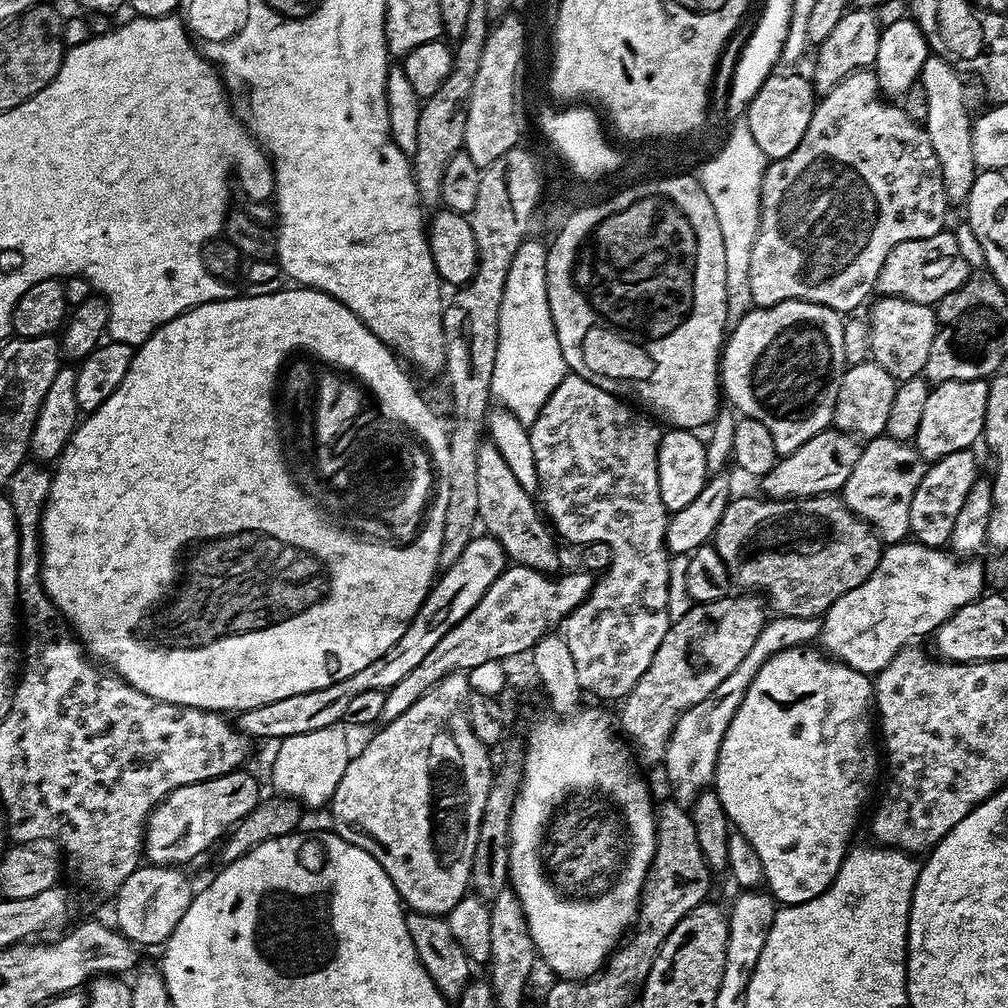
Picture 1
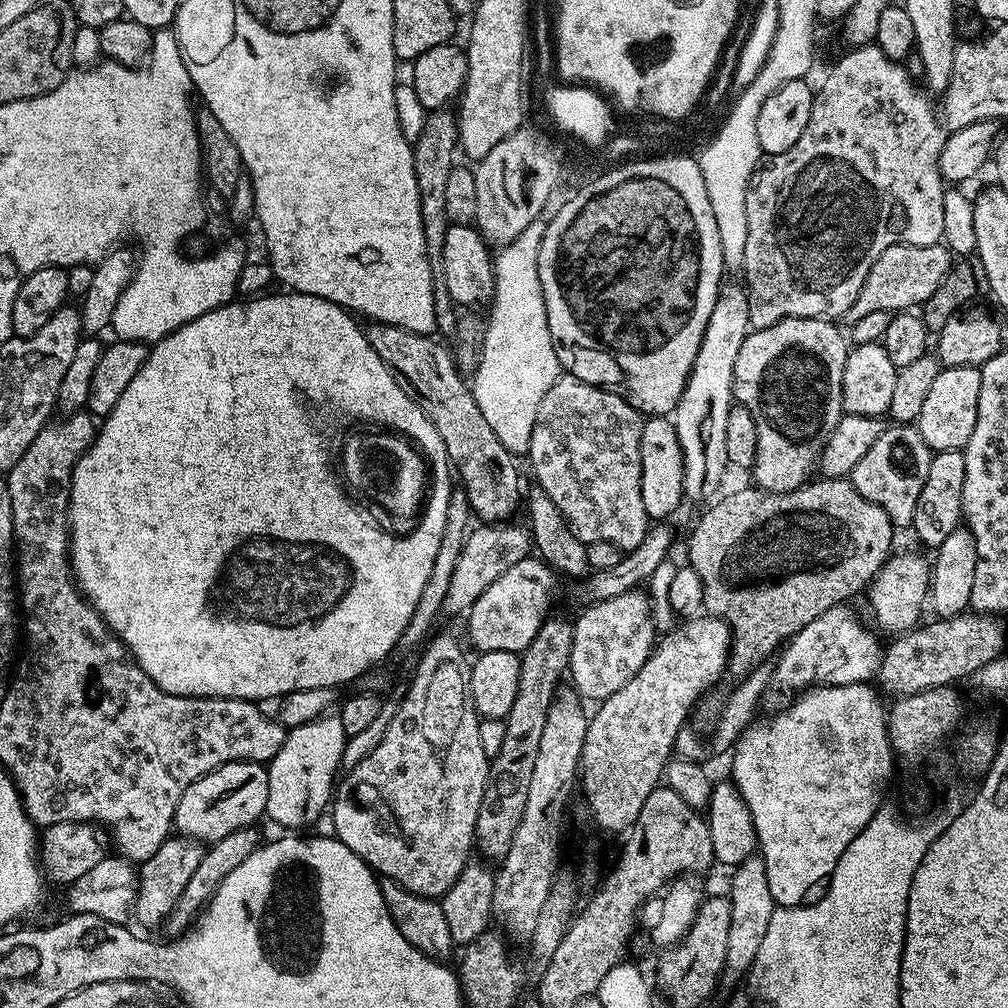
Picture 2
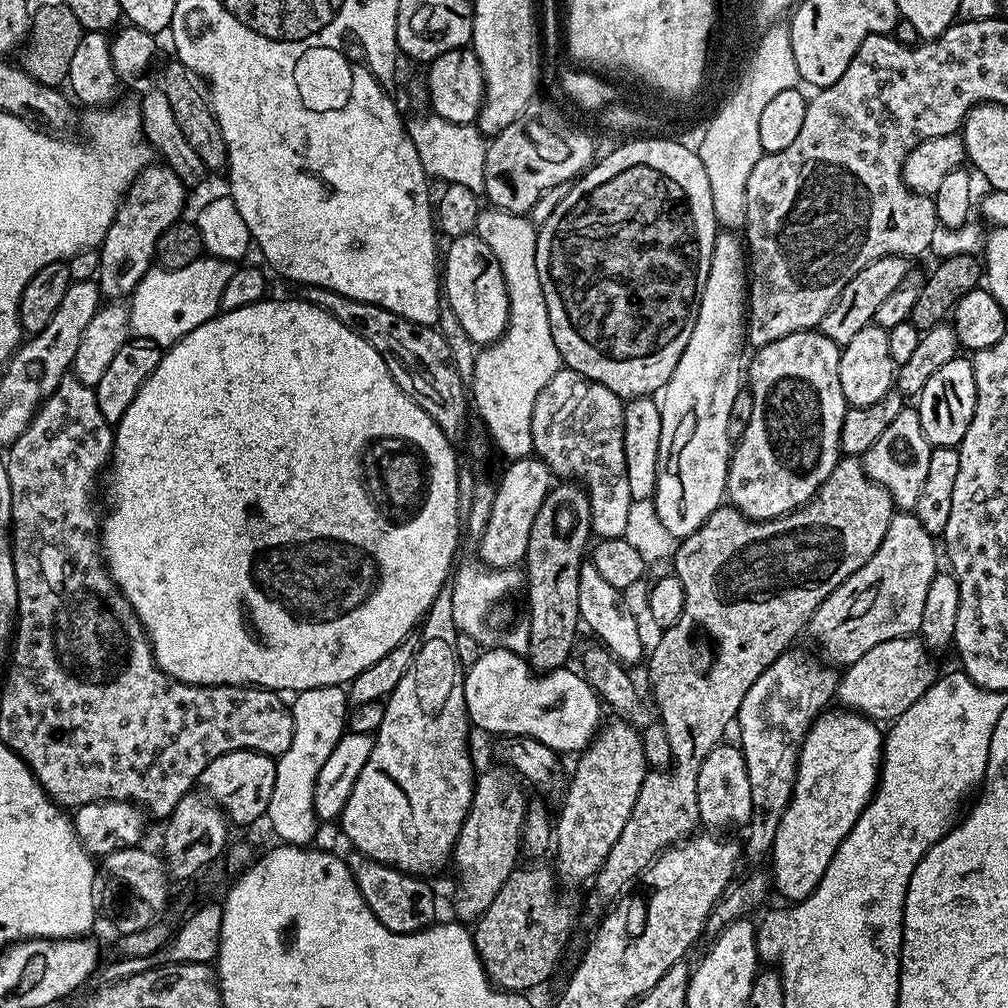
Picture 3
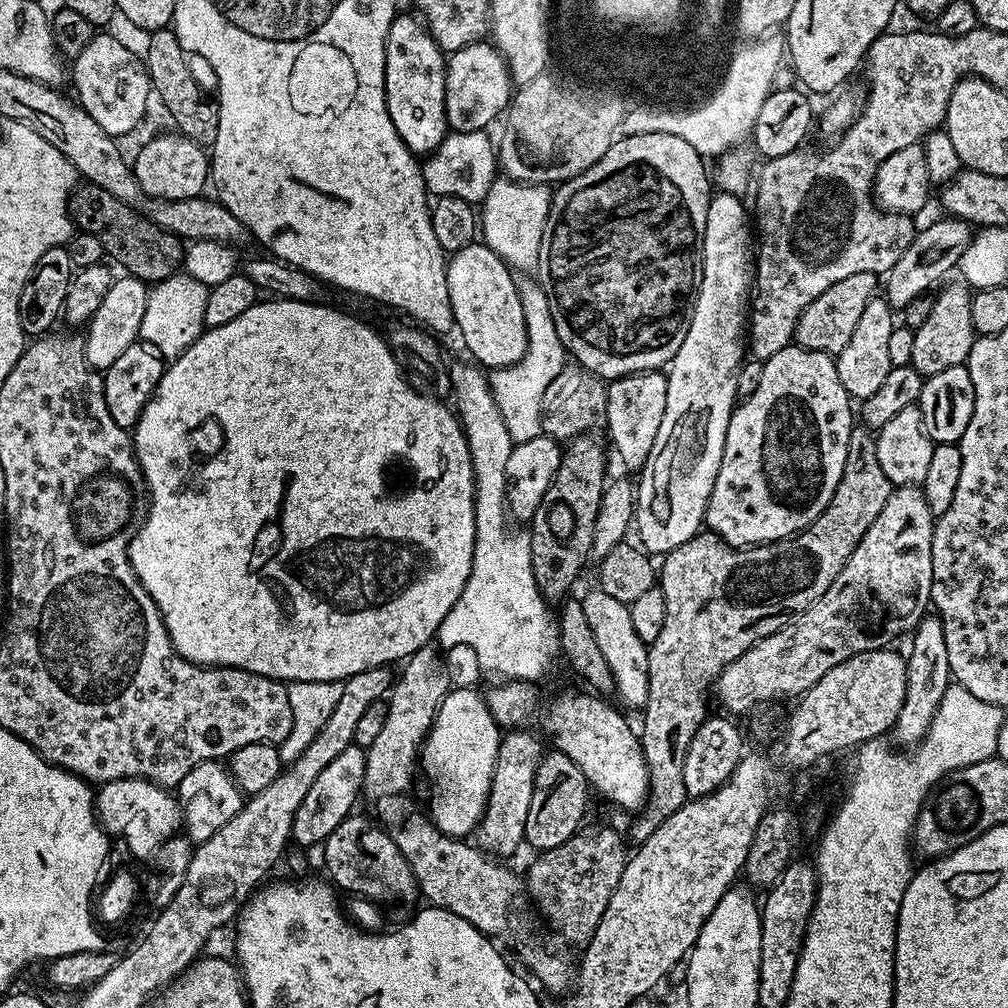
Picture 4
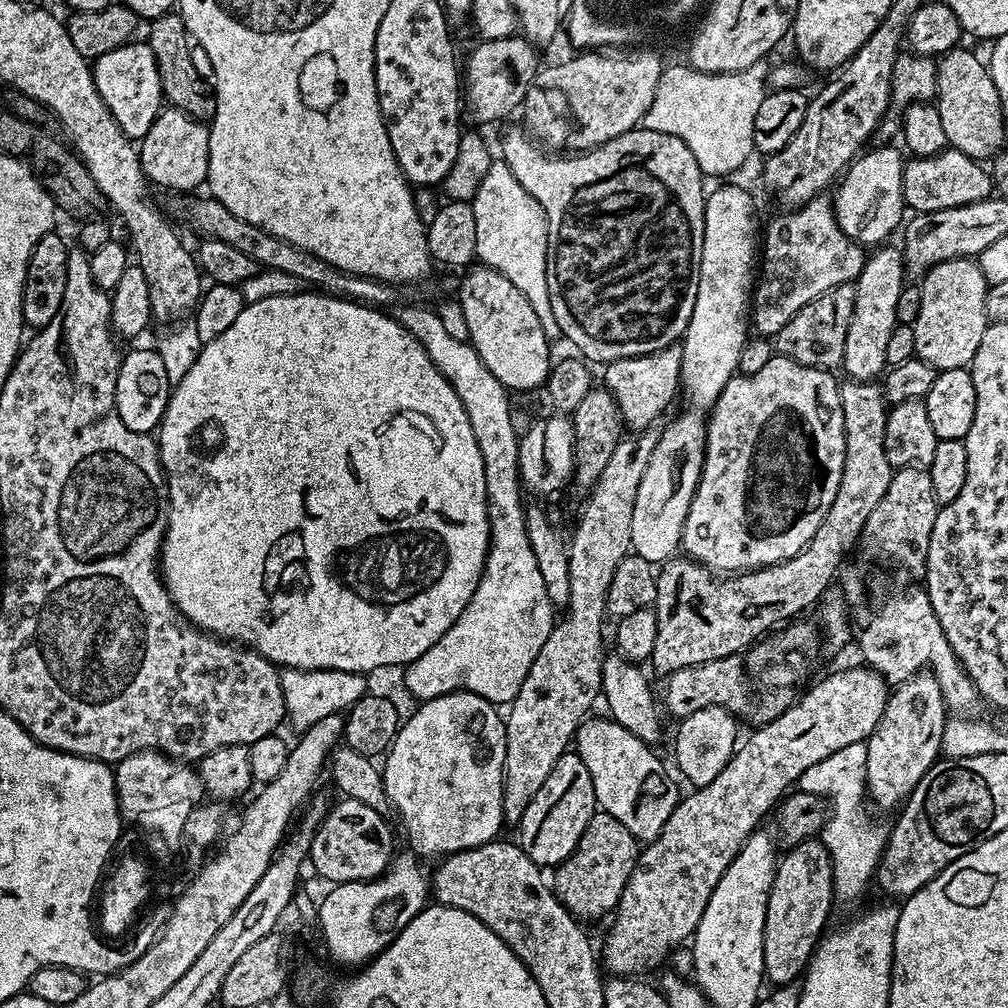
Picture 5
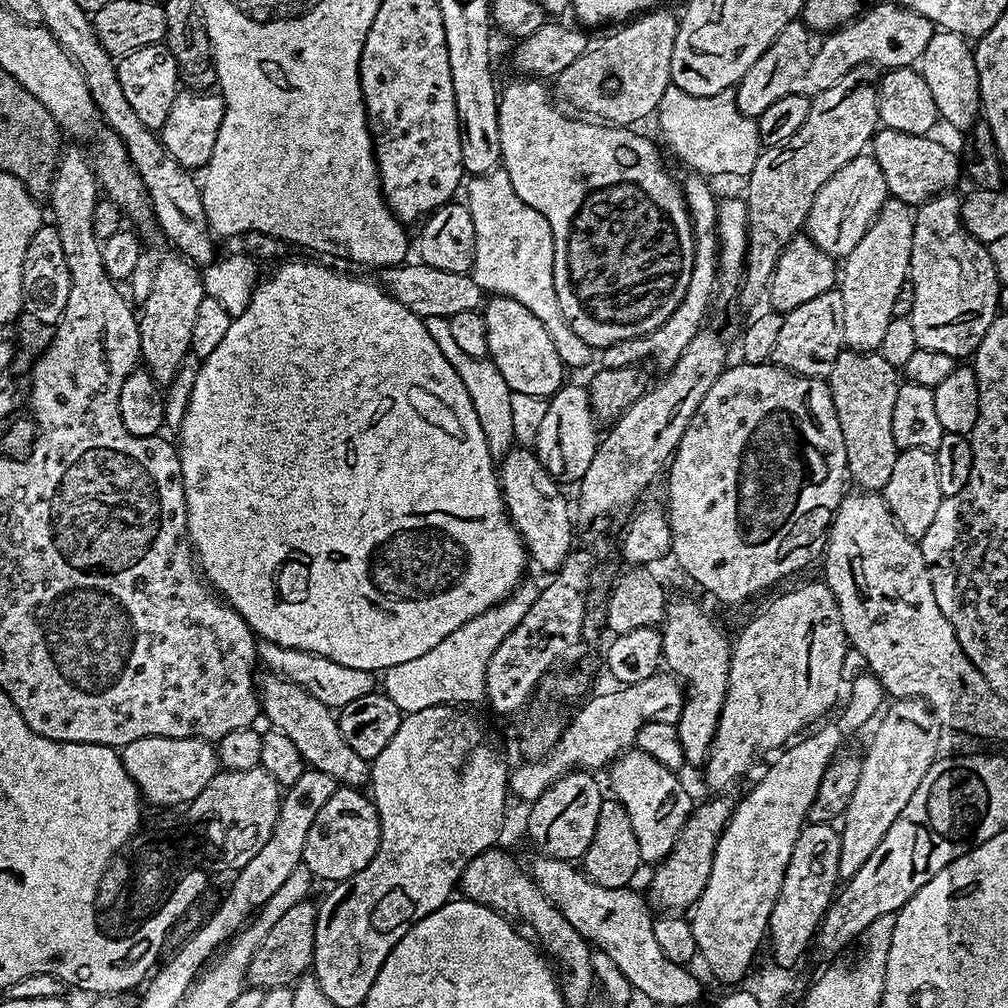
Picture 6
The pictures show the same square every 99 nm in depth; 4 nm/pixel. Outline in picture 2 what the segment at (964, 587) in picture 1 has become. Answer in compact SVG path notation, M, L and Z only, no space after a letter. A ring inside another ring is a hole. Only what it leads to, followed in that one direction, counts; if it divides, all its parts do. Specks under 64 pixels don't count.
M837 606L826 610L826 614L818 614L810 626L802 626L802 630L783 645L780 661L775 661L772 670L771 687L780 692L799 694L825 684L846 686L871 681L880 671L882 643L881 637L869 628L848 606Z

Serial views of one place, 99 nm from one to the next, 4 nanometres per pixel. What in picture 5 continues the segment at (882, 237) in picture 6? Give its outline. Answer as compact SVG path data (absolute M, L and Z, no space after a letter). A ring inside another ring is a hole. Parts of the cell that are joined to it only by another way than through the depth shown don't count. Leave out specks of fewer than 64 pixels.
M877 247L873 251L876 253L873 256L871 253L865 259L864 268L854 281L856 293L850 326L846 330L842 361L843 375L854 380L875 381L888 364L886 345L890 343L890 334L894 334L897 326L898 294L906 286L906 269L901 249L888 247Z

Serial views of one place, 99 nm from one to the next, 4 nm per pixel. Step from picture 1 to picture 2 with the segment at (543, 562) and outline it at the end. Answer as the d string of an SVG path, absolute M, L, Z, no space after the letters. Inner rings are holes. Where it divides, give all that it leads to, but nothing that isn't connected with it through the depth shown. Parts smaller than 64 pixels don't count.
M372 322L365 329L365 336L375 353L382 358L383 362L392 372L392 377L398 382L398 386L406 391L415 403L427 414L428 420L438 430L446 446L449 463L457 472L461 487L467 494L473 515L481 523L504 522L516 507L522 504L522 488L520 492L520 472L516 469L517 457L498 442L498 434L494 434L479 409L477 400L471 393L471 387L465 380L463 373L457 367L455 357L438 342L432 340L429 335L418 335L417 332L408 331L393 324Z

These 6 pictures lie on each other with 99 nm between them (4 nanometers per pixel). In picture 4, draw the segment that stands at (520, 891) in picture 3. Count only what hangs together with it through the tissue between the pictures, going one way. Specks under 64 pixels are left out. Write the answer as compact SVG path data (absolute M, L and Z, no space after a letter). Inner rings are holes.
M581 827L562 846L543 849L528 868L528 880L526 876L526 896L534 908L536 903L535 911L544 915L545 922L565 945L573 944L576 950L582 950L594 938L630 855L614 829L588 827Z

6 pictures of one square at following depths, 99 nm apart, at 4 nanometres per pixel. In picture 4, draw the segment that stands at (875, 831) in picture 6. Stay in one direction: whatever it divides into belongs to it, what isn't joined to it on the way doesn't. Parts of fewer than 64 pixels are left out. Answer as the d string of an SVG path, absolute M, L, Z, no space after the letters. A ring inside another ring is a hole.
M935 614L925 615L911 633L912 649L906 652L908 670L906 672L906 698L902 702L902 710L898 710L898 718L894 729L894 737L900 744L915 746L924 739L930 722L942 702L942 694L946 694L952 680L950 658L946 654L946 634L944 623Z

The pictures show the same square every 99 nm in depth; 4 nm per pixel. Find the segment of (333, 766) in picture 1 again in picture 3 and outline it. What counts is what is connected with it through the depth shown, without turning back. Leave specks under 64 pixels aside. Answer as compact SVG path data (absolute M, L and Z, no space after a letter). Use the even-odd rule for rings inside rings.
M331 684L295 693L291 701L294 738L290 738L290 750L276 760L274 794L270 794L270 806L266 813L267 823L272 823L272 832L277 841L297 846L308 846L315 838L318 821L314 810L314 782L318 782L318 770L322 770L330 750L338 746L346 731L350 703L347 691L341 685Z

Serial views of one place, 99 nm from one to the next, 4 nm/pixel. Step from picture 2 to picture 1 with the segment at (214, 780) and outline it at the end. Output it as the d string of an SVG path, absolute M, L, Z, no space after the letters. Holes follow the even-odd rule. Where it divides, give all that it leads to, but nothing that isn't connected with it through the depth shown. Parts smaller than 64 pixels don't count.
M244 771L227 772L218 778L178 786L178 790L160 801L144 825L143 859L149 864L184 866L187 860L202 855L212 843L215 845L237 822L246 818L246 814L260 803L262 793L259 782Z

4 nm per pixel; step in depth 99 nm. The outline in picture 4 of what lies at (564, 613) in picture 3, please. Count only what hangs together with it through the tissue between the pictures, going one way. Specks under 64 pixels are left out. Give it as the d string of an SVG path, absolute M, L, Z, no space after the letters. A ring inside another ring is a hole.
M581 434L567 441L560 465L530 521L530 554L538 590L549 602L560 602L573 590L572 583L584 568L584 556L592 556L594 522L604 497L604 471L608 460L604 448L592 434Z

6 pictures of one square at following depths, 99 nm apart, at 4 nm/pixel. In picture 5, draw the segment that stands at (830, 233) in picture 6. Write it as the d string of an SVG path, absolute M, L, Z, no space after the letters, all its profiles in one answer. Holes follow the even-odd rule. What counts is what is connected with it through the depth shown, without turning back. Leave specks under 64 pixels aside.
M876 148L873 152L865 151L857 155L856 159L848 165L846 171L839 177L835 185L836 196L834 195L834 207L836 210L836 222L841 232L849 236L861 246L880 246L896 227L901 227L905 219L906 205L904 203L904 191L902 190L902 174L904 173L905 157L900 157L896 148Z

